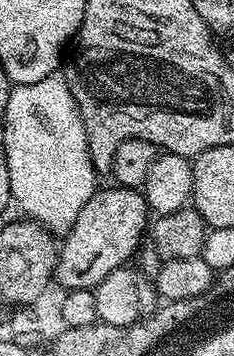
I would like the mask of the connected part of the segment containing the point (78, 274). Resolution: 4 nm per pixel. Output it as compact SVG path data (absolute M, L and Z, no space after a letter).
M111 187L112 189L97 188L96 194L78 211L78 219L70 227L70 231L63 238L56 258L55 284L64 285L65 290L70 289L95 289L110 271L125 268L137 256L140 242L146 236L146 230L150 225L150 210L143 192L140 189L126 189L123 187Z

